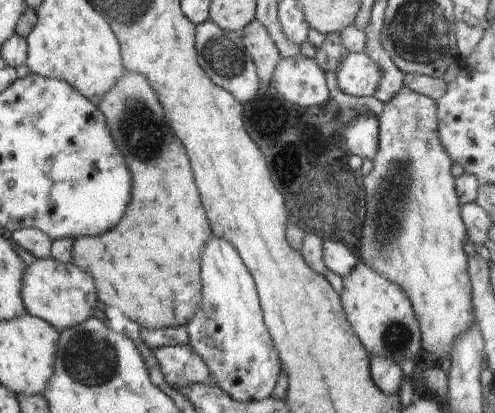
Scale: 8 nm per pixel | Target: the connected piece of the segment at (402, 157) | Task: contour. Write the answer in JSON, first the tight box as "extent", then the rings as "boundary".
{"extent":[358,85,476,363],"boundary":[[[404,85],[391,100],[384,103],[377,122],[379,150],[374,158],[374,170],[364,176],[368,212],[358,259],[402,288],[422,330],[424,350],[440,363],[444,357],[448,358],[454,340],[476,323],[467,274],[467,255],[463,250],[467,231],[455,192],[455,178],[451,174],[454,163],[440,143],[436,101],[410,91]]]}

